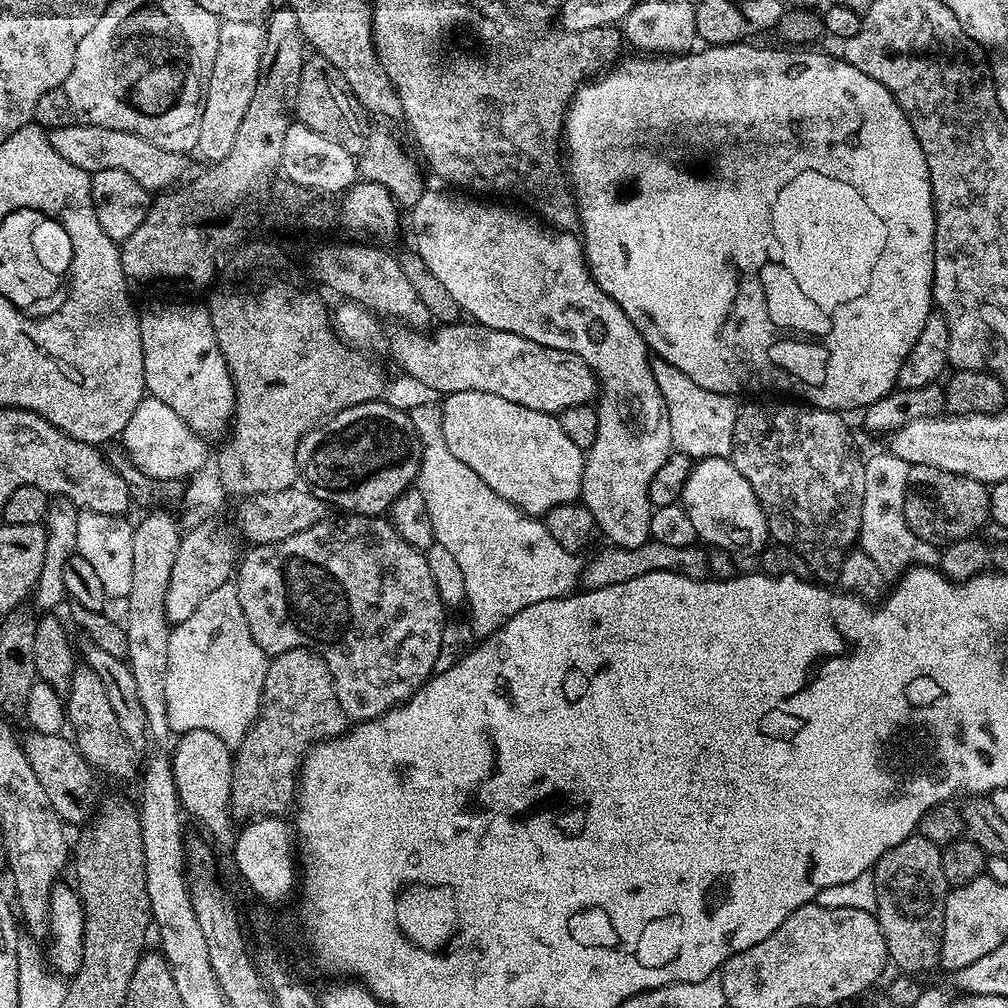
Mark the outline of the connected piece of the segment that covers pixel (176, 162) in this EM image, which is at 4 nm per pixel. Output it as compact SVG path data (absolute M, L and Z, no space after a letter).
M74 122L70 126L51 129L49 140L58 154L66 158L66 162L74 162L74 166L83 172L91 174L98 170L126 170L126 174L130 174L152 194L163 193L183 181L180 179L184 176L185 153L162 150L162 146L154 146L154 142L126 130L110 130L106 126Z

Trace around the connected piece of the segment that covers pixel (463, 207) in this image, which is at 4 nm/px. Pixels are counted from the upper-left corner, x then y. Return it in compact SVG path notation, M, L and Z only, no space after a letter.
M426 190L422 194L421 200L410 208L410 214L412 214L412 232L416 235L414 251L422 258L422 262L426 262L426 266L432 271L434 278L438 278L438 282L442 282L442 286L446 286L446 290L450 290L450 296L458 302L460 308L467 315L468 312L472 315L469 317L475 323L485 324L487 328L497 328L503 332L513 332L547 348L578 354L589 364L597 377L600 377L604 372L620 372L620 368L624 368L624 364L640 364L640 368L644 368L644 355L650 352L650 345L645 340L643 331L623 312L620 305L600 287L597 277L586 259L585 249L579 239L577 239L578 241L575 240L575 235L557 234L547 227L544 227L545 229L539 228L534 221L527 220L526 217L519 216L518 213L511 212L510 209L503 208L500 204L483 204L480 201L483 199L474 199L478 200L463 200L460 196L439 196L432 190Z

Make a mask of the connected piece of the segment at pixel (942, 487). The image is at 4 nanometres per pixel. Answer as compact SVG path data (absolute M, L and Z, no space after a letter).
M915 465L909 472L908 483L911 488L907 489L904 497L903 514L905 517L908 515L908 505L906 504L912 504L912 500L924 500L924 504L928 504L928 508L932 508L932 504L936 504L936 508L944 508L944 504L948 504L948 508L952 508L952 512L948 512L948 524L944 524L944 528L932 528L932 524L928 524L928 532L920 532L920 528L916 528L916 524L908 524L909 531L922 540L932 542L967 539L975 533L973 531L977 526L981 523L982 526L987 519L990 494L987 487L979 481L956 476L952 472Z

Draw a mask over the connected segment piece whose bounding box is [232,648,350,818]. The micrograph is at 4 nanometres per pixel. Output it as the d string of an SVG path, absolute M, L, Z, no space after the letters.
M295 648L286 650L280 656L271 657L266 682L264 683L264 698L260 709L259 719L253 724L251 732L244 737L243 744L239 745L238 751L234 756L234 767L232 770L232 798L237 809L245 808L248 812L253 812L252 816L256 818L272 818L277 814L284 814L284 811L293 807L294 801L298 796L298 781L300 770L305 756L316 747L317 744L325 740L334 740L337 736L344 735L349 731L350 721L348 715L342 710L342 702L338 702L336 693L336 683L332 677L332 672L328 669L328 664L321 657L320 653L313 652L310 648Z

